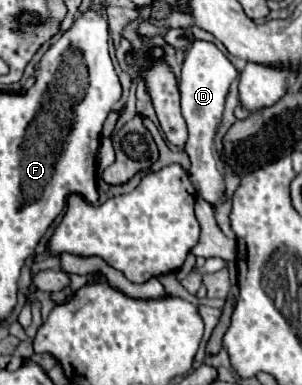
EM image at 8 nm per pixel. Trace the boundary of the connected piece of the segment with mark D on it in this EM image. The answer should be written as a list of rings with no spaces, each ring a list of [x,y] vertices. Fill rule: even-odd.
[[[194,40],[190,50],[186,52],[186,60],[182,66],[182,78],[180,78],[180,96],[182,96],[182,116],[188,124],[186,152],[192,160],[192,168],[188,170],[188,174],[190,174],[190,180],[194,184],[198,196],[204,198],[206,202],[210,202],[212,206],[220,206],[226,200],[224,176],[220,172],[220,164],[214,154],[212,140],[214,140],[216,128],[218,128],[222,112],[224,112],[224,98],[236,76],[238,76],[238,72],[234,68],[234,64],[212,42]]]

